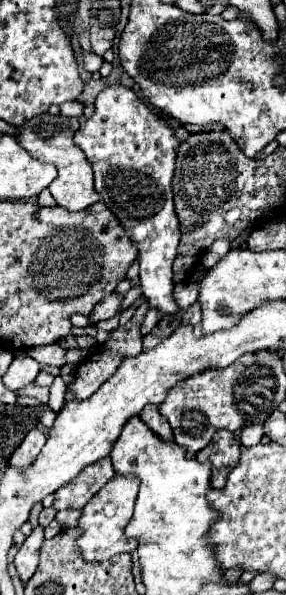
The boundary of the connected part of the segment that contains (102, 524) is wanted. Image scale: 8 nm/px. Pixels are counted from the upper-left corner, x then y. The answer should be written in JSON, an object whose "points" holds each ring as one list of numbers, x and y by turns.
{"points":[[128,473,128,475,116,475,112,477,112,481,108,481,94,497,92,501,82,509,82,517,78,527,84,531,82,537,78,537,78,545,82,549,82,555,86,561,106,561,110,557,114,557,116,553,130,553,138,547,136,539,130,539,124,535,124,527,128,525,130,517,132,517,132,509,134,509,134,501,138,495,138,487,140,481,136,475]]}

